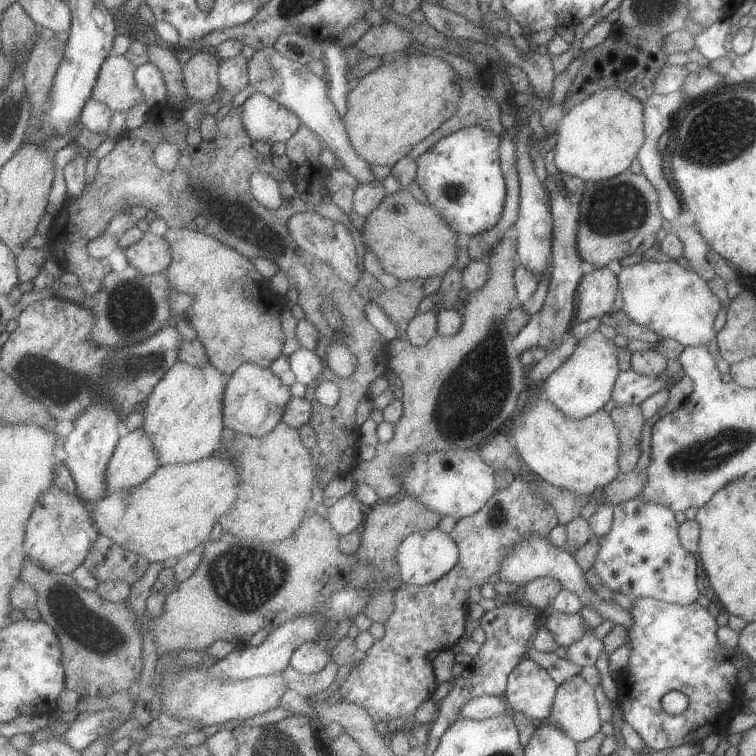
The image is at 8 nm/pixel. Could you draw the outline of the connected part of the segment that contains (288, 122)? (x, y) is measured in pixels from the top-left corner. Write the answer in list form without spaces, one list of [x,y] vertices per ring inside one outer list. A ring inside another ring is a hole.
[[[257,91],[242,105],[245,125],[254,141],[287,143],[304,124],[302,117],[270,95]]]

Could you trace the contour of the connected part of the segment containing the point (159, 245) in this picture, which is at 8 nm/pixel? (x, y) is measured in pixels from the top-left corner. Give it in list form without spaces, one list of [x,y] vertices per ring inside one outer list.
[[[151,230],[137,245],[126,250],[125,253],[130,265],[145,275],[168,272],[175,255],[168,237],[154,234]]]

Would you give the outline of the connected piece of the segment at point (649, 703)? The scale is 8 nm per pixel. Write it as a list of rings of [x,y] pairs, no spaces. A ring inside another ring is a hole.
[[[644,597],[636,599],[631,605],[627,611],[632,615],[633,625],[621,632],[623,640],[628,640],[631,644],[629,663],[626,666],[628,676],[624,684],[628,690],[620,692],[622,700],[620,711],[623,720],[634,728],[651,751],[672,748],[687,742],[699,744],[698,728],[706,726],[708,722],[713,724],[721,722],[726,733],[729,721],[738,713],[742,701],[742,686],[738,683],[738,672],[742,668],[750,668],[753,660],[739,644],[727,649],[719,641],[717,635],[719,626],[716,619],[707,608],[696,601],[692,604],[679,605]],[[670,690],[679,690],[688,697],[688,708],[682,714],[671,715],[664,712],[660,701]]]

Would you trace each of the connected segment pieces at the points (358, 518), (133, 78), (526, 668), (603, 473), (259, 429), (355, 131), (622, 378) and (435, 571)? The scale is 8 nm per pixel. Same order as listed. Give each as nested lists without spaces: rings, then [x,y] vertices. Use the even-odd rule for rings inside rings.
[[[355,491],[337,500],[328,508],[328,511],[328,518],[332,521],[335,530],[342,536],[358,530],[362,522],[366,521],[364,503]]]
[[[112,54],[106,59],[93,98],[115,111],[129,112],[145,99],[145,92],[138,84],[138,69],[125,55]]]
[[[526,656],[510,673],[505,695],[514,712],[546,721],[551,717],[557,688],[546,669]]]
[[[546,396],[530,404],[523,401],[513,417],[509,434],[514,448],[530,470],[558,488],[579,495],[592,495],[596,488],[606,489],[607,484],[620,472],[619,430],[604,409],[581,419],[573,419],[559,411]]]
[[[244,363],[230,378],[225,398],[225,423],[235,433],[263,437],[284,422],[301,429],[313,421],[315,408],[307,397],[294,397],[289,387],[272,368]]]
[[[414,51],[385,61],[366,75],[348,94],[348,112],[344,122],[357,151],[371,164],[391,166],[414,152],[415,148],[434,132],[441,129],[460,109],[463,103],[462,78],[456,68],[432,54]]]
[[[632,369],[620,370],[611,398],[617,405],[641,405],[646,398],[663,388],[667,388],[667,382],[662,375],[649,377]]]
[[[439,528],[418,531],[401,544],[399,561],[402,567],[402,580],[405,584],[423,587],[438,582],[458,566],[461,562],[461,545],[451,534],[446,534]]]

